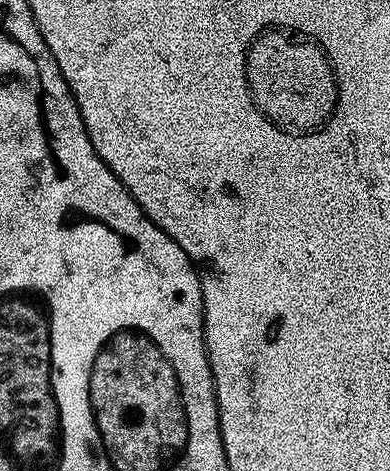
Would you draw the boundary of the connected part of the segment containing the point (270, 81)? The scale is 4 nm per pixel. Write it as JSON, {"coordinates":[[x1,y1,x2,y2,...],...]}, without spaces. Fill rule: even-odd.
{"coordinates":[[284,30,261,32,248,48,246,74,252,101,260,108,260,113,293,134,307,134,323,128,336,109,336,75,332,72,332,61,311,38,297,38]]}

